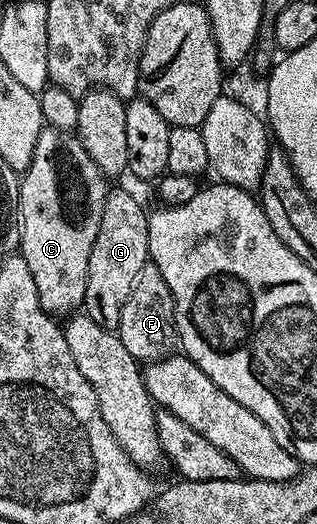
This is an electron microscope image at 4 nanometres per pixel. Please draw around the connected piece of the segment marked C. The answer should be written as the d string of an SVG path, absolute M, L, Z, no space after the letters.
M45 126L44 131L38 137L38 145L34 147L34 157L27 169L22 172L20 180L20 200L18 201L18 209L20 210L20 246L18 253L26 261L26 265L30 265L30 274L34 276L34 285L38 285L40 304L47 315L53 317L64 315L63 317L68 317L73 313L79 312L84 306L86 277L90 273L90 249L94 249L94 237L98 237L98 225L102 225L102 209L106 205L106 197L110 190L110 184L108 183L109 180L100 172L98 165L90 157L90 153L86 153L86 149L79 137L71 131L59 131L54 127Z

